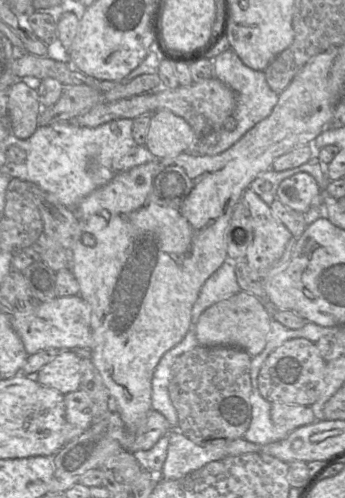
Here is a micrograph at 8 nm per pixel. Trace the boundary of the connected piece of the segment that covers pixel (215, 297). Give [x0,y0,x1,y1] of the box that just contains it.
[191,260,242,325]

